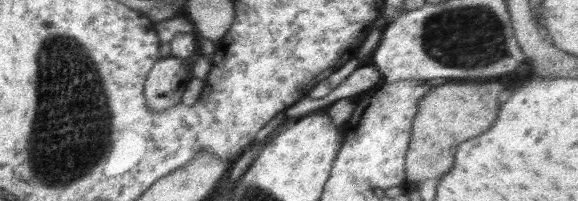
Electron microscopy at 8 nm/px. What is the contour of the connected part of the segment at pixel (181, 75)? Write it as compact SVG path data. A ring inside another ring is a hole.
M173 56L160 58L144 81L146 105L160 111L181 103L181 96L192 77L190 64L183 59Z

